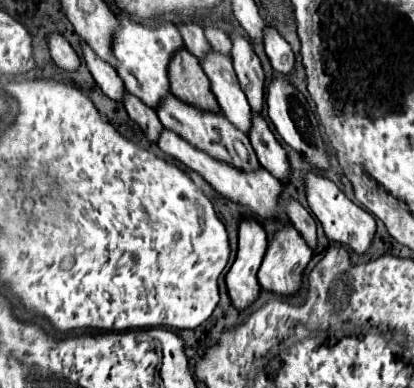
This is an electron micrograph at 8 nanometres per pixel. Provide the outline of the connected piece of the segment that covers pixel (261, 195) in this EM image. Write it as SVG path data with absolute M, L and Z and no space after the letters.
M163 130L157 146L161 148L161 152L169 154L171 158L175 158L181 164L185 164L189 170L195 170L199 176L203 176L203 180L207 180L217 194L221 194L223 198L227 198L227 200L231 200L231 202L235 202L239 206L249 208L251 214L257 216L257 220L261 220L261 222L263 220L277 220L277 204L279 204L279 198L283 194L283 186L267 170L263 170L263 168L257 170L257 172L241 172L241 170L235 170L229 164L219 162L219 160L207 156L205 152L193 148L189 142L185 142L183 138L179 138L171 130Z

